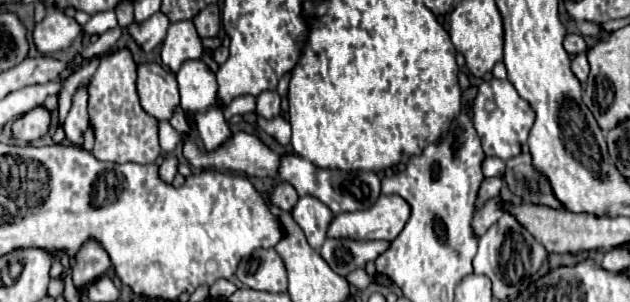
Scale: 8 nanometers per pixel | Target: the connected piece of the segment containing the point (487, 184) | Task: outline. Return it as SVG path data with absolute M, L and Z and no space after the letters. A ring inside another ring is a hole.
M493 176L493 178L485 178L485 180L483 180L483 184L481 184L481 190L479 190L479 200L477 200L477 208L481 208L485 200L489 200L489 198L497 196L497 194L499 194L499 190L501 190L501 186L503 186L503 176Z

